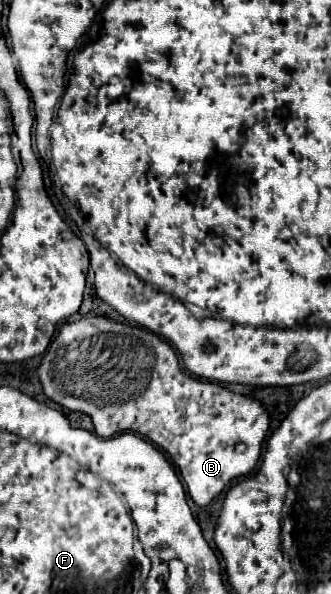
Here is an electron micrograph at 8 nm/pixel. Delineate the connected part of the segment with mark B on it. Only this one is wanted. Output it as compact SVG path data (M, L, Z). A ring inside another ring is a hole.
M95 316L61 326L59 334L49 344L43 362L37 370L43 392L53 402L69 410L81 410L91 416L95 432L101 438L111 438L133 430L159 446L177 468L189 486L189 496L195 504L207 506L233 478L247 476L261 458L262 444L270 435L270 416L253 398L233 394L219 384L201 382L181 372L174 349L159 336L129 324Z

